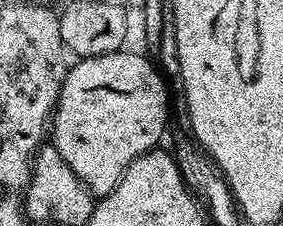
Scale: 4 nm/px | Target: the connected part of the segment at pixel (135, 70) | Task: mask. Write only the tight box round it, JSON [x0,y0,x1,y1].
[52,49,170,197]

